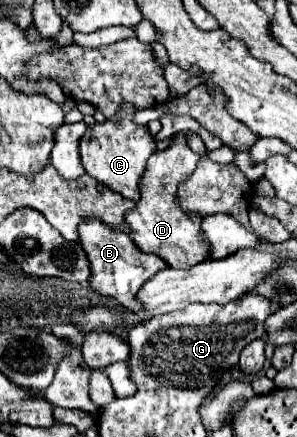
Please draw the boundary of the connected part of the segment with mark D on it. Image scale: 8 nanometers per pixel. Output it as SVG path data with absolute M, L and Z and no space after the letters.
M179 134L167 150L155 152L149 158L147 170L141 178L141 198L135 202L135 208L125 214L125 222L131 228L133 242L141 250L145 250L147 254L157 254L173 268L187 270L197 262L209 260L209 244L201 238L201 216L185 214L177 204L179 182L195 170L201 158L187 146L183 136L185 134Z

